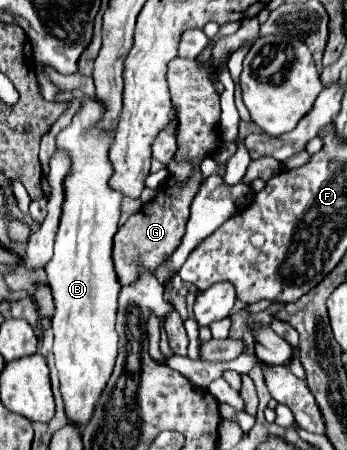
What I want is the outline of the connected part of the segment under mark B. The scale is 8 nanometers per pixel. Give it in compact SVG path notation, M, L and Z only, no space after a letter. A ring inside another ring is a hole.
M86 98L82 110L72 118L72 124L56 138L58 148L70 152L72 170L64 182L66 200L56 234L54 256L44 266L56 302L52 330L60 392L68 422L78 428L92 418L96 400L112 374L118 342L114 322L120 284L112 264L112 238L118 230L122 194L108 186L112 176L112 164L108 160L112 136L96 126L102 114L102 104L96 98Z

